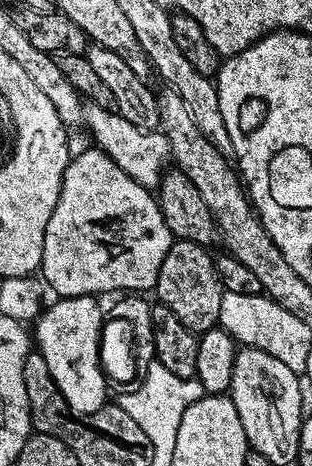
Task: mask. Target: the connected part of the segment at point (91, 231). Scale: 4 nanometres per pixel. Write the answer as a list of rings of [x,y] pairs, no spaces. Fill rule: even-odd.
[[[90,147],[70,160],[63,175],[59,203],[55,203],[55,211],[51,211],[51,220],[48,221],[47,231],[43,235],[43,259],[39,270],[44,284],[52,292],[54,289],[58,298],[97,297],[102,295],[101,293],[117,295],[122,291],[145,291],[141,289],[156,290],[159,267],[163,267],[163,259],[167,259],[167,251],[171,251],[175,240],[173,232],[163,221],[163,211],[156,196],[146,195],[129,187],[120,197],[121,189],[121,169],[103,150]]]

